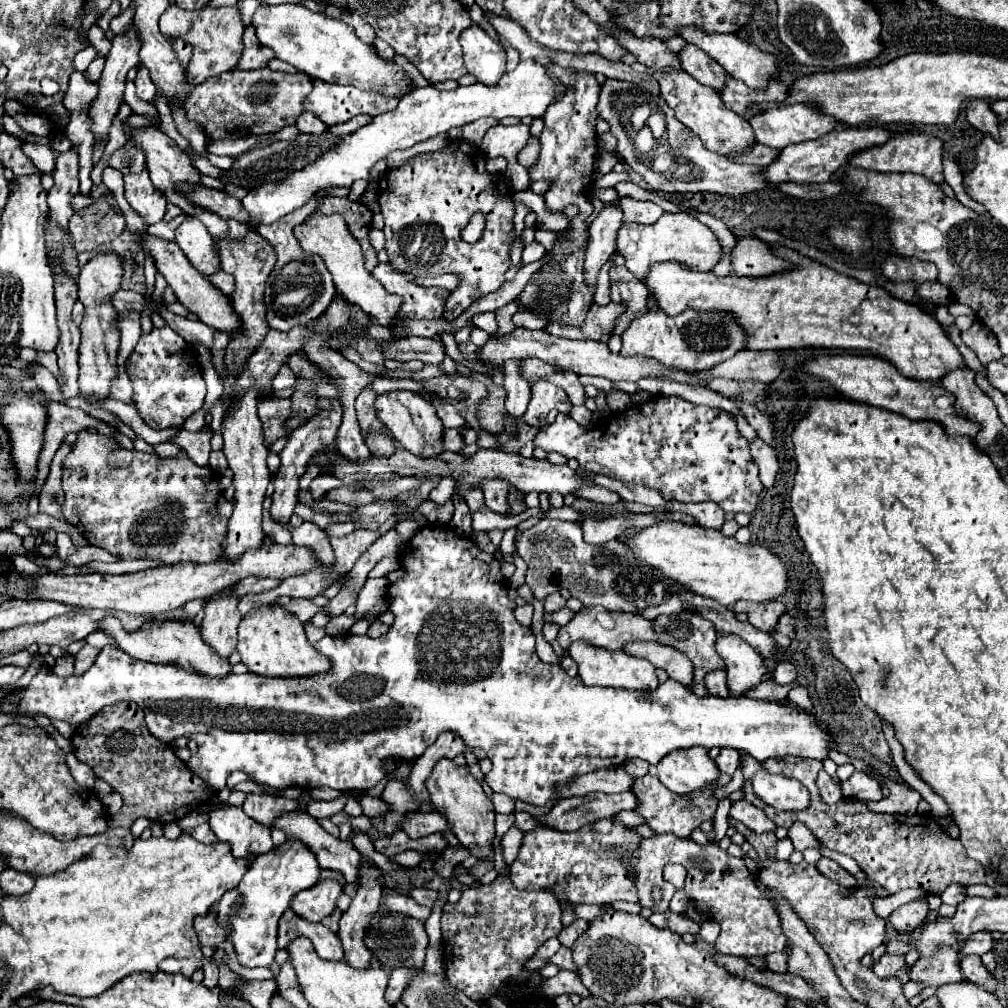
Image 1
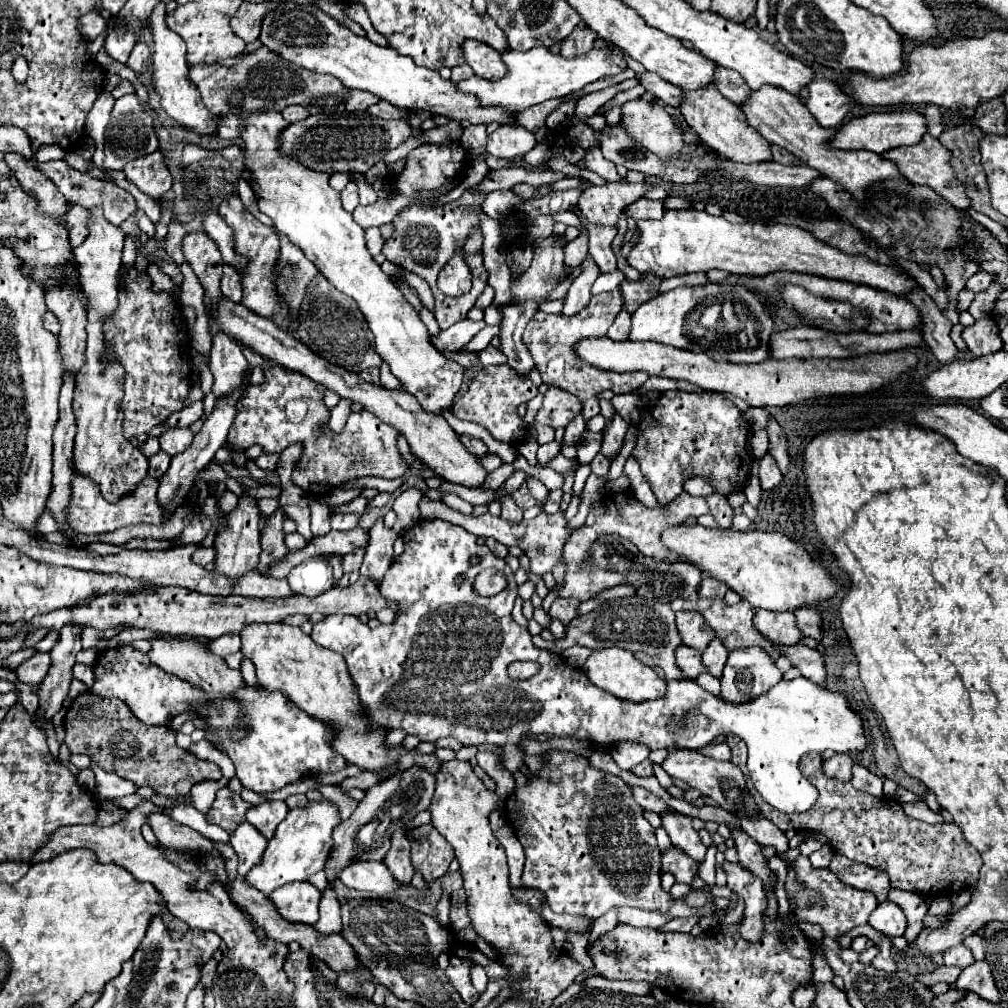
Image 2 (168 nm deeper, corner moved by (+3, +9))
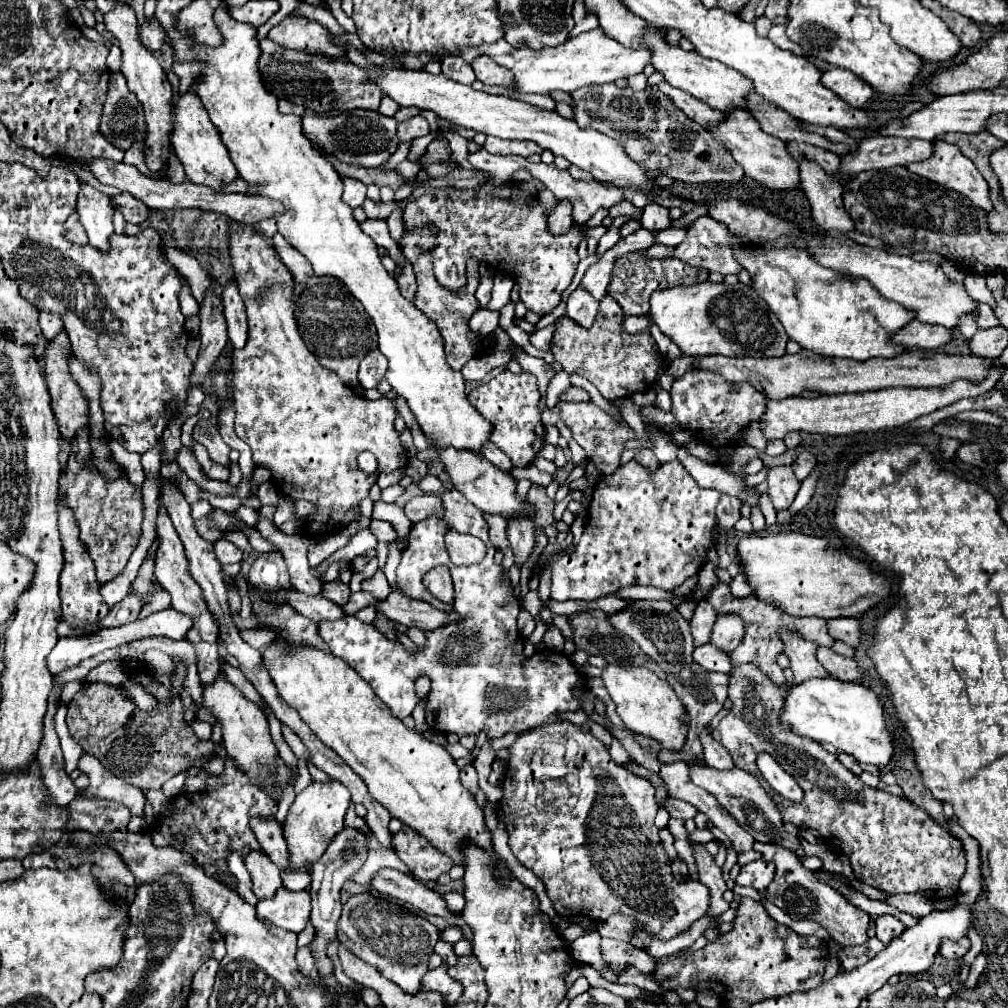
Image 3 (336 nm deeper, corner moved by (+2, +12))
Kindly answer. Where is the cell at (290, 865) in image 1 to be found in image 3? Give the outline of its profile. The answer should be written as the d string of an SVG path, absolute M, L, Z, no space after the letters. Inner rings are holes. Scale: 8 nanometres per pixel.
M338 780L312 782L304 792L300 792L290 806L284 820L284 838L288 844L288 868L286 872L296 872L312 866L332 842L332 838L344 828L344 816L350 804L350 790Z

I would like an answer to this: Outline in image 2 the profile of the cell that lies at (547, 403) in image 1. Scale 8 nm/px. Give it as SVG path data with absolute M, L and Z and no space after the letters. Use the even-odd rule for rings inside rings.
M549 387L549 391L543 397L543 407L537 413L535 421L557 429L557 427L567 427L581 413L583 405L581 401L577 401L577 397L557 387Z

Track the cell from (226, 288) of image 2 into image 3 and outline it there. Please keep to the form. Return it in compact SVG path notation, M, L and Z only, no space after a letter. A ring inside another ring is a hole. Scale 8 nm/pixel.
M230 278L224 284L222 292L224 310L226 310L226 324L228 324L228 338L234 348L244 348L248 340L248 324L246 324L246 310L244 302L238 294L238 284L234 278Z

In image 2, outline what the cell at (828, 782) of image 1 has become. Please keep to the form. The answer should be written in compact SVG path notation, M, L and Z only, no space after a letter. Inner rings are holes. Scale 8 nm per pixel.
M833 755L831 759L823 761L823 771L829 777L837 777L841 781L851 781L853 777L851 767L853 767L853 759L849 755Z

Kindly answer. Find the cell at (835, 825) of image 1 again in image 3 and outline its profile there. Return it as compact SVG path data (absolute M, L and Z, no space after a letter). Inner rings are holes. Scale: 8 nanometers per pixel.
M756 664L734 666L728 676L728 700L732 702L732 708L728 716L720 720L720 726L712 736L726 746L738 768L750 772L758 780L762 780L762 776L754 762L756 754L762 750L774 754L778 764L794 774L798 784L806 790L802 802L786 802L782 796L768 792L778 804L784 824L816 830L828 846L834 844L850 858L858 880L884 892L920 892L933 899L952 898L958 893L958 882L966 870L966 854L956 836L910 800L862 784L858 776L850 774L850 770L846 770L838 758L828 754L818 742L782 730L778 714L782 710L784 692L762 674Z

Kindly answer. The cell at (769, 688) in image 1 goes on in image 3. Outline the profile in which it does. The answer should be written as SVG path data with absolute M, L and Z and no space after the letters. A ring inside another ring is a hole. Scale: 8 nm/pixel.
M819 647L816 658L832 678L850 680L850 682L858 682L862 678L862 672L858 670L858 666L856 666L856 662L852 658L840 656L840 654L832 652L830 648Z

